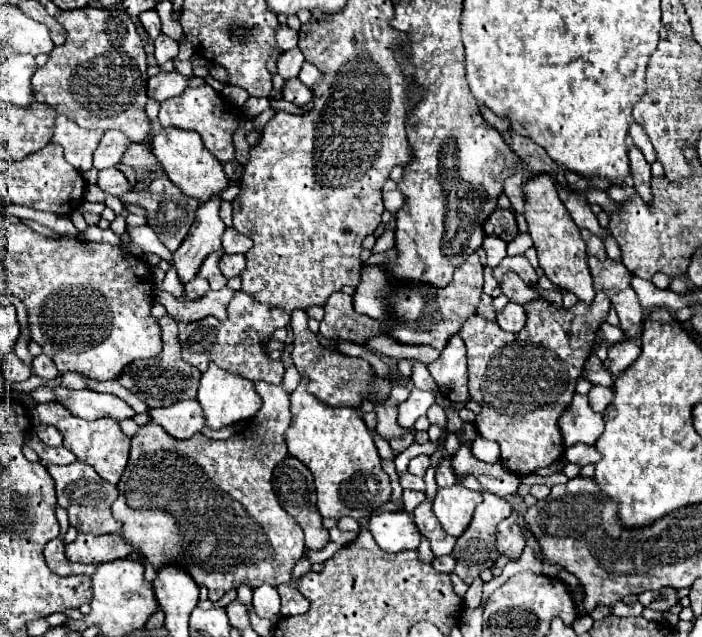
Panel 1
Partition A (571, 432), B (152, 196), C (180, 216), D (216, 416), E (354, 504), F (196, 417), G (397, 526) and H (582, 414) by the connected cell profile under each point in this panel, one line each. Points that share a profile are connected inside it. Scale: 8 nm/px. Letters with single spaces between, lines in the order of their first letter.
A H
B C
D
E
F
G

